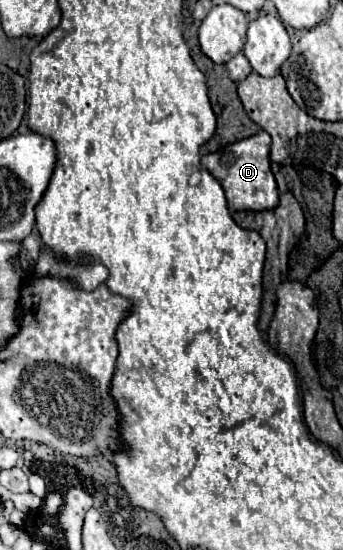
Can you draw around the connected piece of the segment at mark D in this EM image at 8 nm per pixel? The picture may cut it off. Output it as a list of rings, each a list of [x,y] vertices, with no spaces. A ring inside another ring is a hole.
[[[260,131],[252,137],[240,139],[216,153],[202,157],[202,165],[220,181],[230,211],[266,211],[278,205],[278,189],[270,171],[270,135]]]

